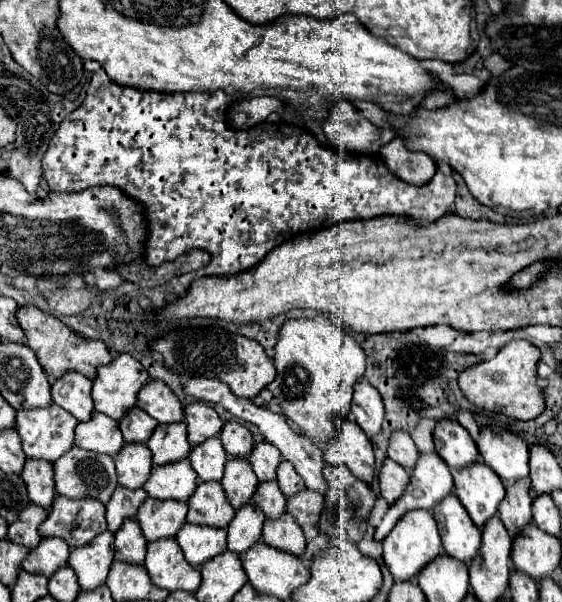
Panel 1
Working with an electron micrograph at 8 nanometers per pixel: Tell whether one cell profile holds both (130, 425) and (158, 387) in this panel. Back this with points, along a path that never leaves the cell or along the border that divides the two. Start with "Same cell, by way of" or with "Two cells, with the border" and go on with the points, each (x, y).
Two cells, with the border (137, 405), (144, 412), (147, 412), (150, 416), (152, 416), (152, 418), (154, 418), (156, 422), (159, 423)

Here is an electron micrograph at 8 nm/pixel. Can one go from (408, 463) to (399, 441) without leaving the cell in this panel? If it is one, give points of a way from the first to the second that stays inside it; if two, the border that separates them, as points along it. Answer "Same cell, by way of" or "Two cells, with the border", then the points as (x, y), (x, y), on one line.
Same cell, by way of (410, 452)

